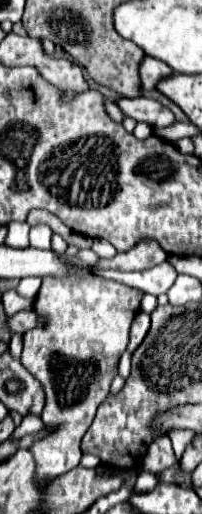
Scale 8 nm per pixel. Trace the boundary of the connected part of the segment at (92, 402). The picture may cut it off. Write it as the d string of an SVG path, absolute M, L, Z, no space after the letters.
M139 240L131 250L127 252L119 252L113 258L101 258L97 262L97 267L86 265L76 256L66 257L65 260L74 266L85 266L89 268L93 274L79 278L71 274L63 278L46 276L43 278L41 290L39 290L39 298L35 298L33 310L35 314L41 318L41 324L27 330L23 334L23 354L21 354L21 364L27 368L27 372L31 372L43 386L45 390L45 408L43 408L43 422L45 422L45 432L43 438L37 438L29 452L35 458L35 486L39 490L45 490L47 484L53 478L59 478L61 474L73 470L79 460L81 460L81 438L87 432L87 428L91 426L95 412L99 408L99 404L107 398L109 394L109 386L113 382L113 378L117 376L117 366L119 366L119 358L125 352L127 344L129 344L129 330L131 330L131 322L135 318L135 314L141 308L141 300L145 296L143 290L137 288L127 288L123 283L107 278L100 268L121 268L121 270L147 270L153 268L161 262L167 260L167 252L161 248L161 244L157 240Z

